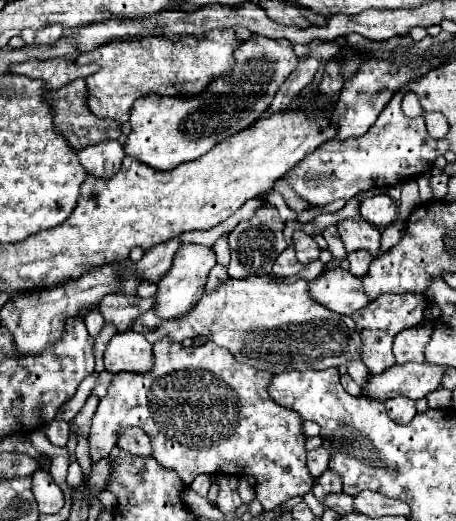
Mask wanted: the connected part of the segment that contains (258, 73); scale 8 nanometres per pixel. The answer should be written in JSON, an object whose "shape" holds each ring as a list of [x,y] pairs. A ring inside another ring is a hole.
{"shape":[[[253,34],[235,52],[237,64],[229,76],[213,82],[205,96],[191,100],[165,100],[163,96],[143,96],[133,104],[129,124],[131,132],[125,142],[125,154],[161,172],[177,168],[181,162],[197,160],[215,144],[251,126],[273,100],[273,92],[297,66],[297,56],[289,40],[271,40]]]}

